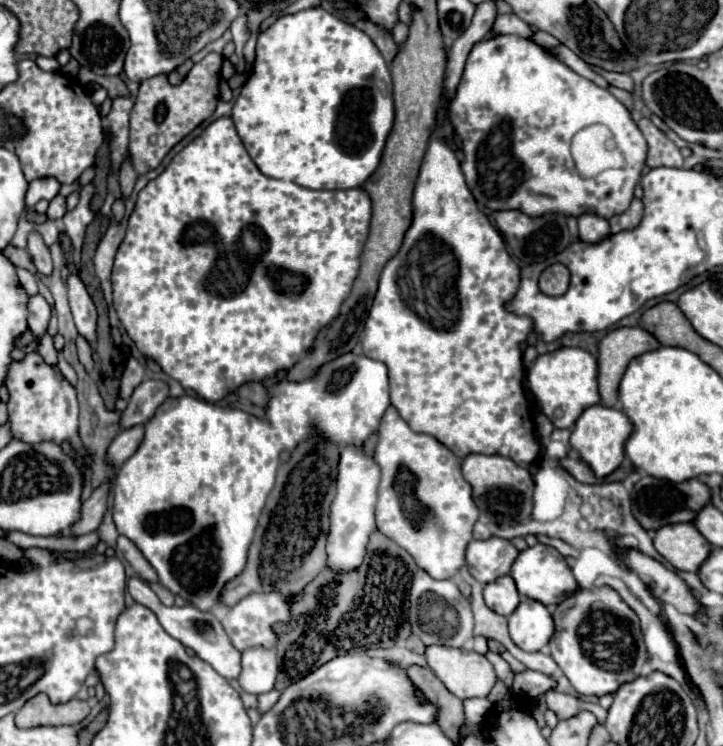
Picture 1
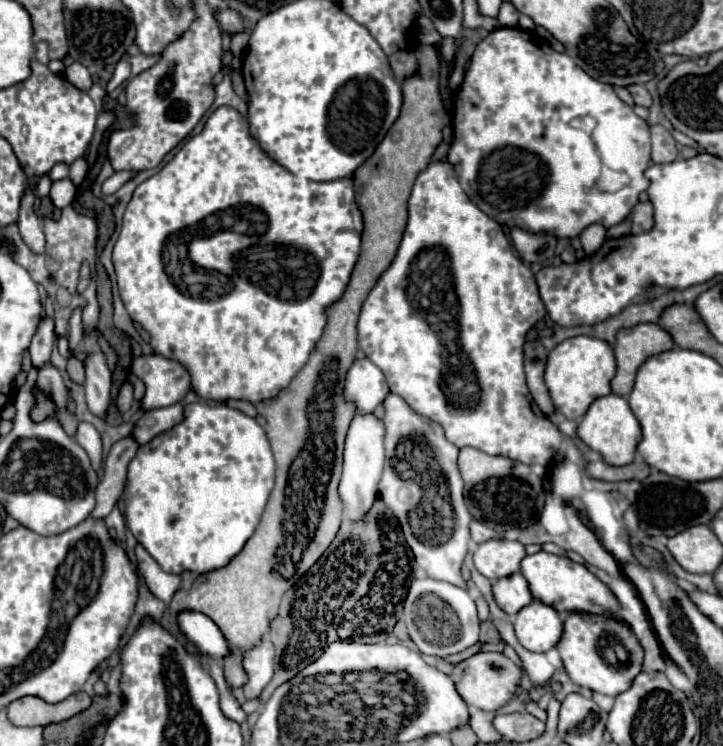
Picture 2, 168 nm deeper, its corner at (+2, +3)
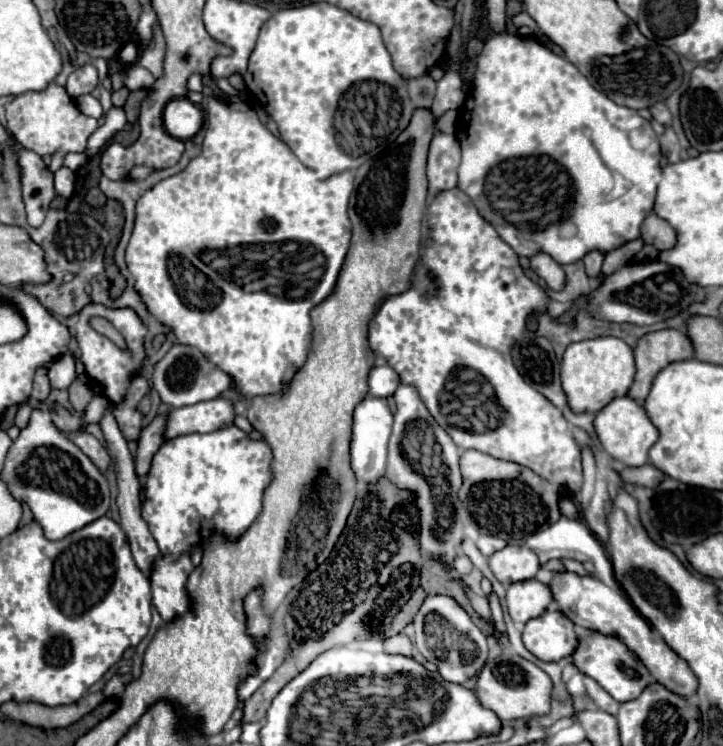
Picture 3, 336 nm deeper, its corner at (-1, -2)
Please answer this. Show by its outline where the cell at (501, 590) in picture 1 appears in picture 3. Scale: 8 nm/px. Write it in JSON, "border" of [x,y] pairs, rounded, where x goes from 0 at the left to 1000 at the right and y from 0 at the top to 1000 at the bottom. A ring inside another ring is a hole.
{"border":[[[743,777],[712,780],[701,788],[701,818],[712,834],[729,834],[748,826],[762,804],[759,788]]]}

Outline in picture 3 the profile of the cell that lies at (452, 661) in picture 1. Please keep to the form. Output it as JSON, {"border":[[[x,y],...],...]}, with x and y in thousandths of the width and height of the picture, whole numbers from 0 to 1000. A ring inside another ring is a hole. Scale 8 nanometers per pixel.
{"border":[[[693,877],[671,887],[663,901],[654,922],[665,946],[682,952],[693,965],[715,965],[734,962],[759,954],[762,944],[762,912],[759,906],[743,895],[737,887],[715,879],[715,877]]]}

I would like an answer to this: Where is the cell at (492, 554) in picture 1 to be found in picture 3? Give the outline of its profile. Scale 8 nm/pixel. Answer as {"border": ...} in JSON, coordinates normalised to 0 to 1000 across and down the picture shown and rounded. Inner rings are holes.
{"border":[[[698,732],[676,745],[676,761],[693,783],[732,777],[746,764],[746,748],[726,732]]]}

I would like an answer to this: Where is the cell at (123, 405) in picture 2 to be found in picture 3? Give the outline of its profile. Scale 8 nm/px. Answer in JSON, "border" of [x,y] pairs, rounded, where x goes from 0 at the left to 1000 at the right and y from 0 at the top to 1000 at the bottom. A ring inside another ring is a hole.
{"border":[[[187,504],[178,515],[178,523],[176,523],[170,539],[154,547],[162,560],[162,568],[167,574],[167,582],[173,584],[176,592],[189,592],[189,587],[192,587],[192,579],[195,579],[192,539],[201,525],[206,525],[206,512],[195,504]]]}

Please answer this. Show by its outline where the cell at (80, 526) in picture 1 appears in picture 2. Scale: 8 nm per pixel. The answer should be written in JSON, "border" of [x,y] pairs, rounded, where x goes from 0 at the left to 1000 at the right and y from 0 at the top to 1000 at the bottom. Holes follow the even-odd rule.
{"border":[[[183,583],[166,588],[147,621],[144,621],[144,642],[138,645],[136,655],[133,655],[133,682],[127,685],[127,693],[133,696],[144,696],[155,680],[160,677],[160,672],[166,669],[172,653],[174,653],[174,631],[177,631],[177,621],[180,615],[185,615],[188,605],[191,605],[191,594]]]}

